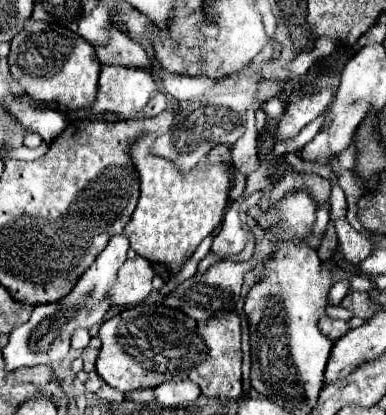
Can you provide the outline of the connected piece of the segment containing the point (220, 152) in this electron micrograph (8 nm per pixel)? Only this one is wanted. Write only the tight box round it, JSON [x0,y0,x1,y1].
[208,146,232,162]

